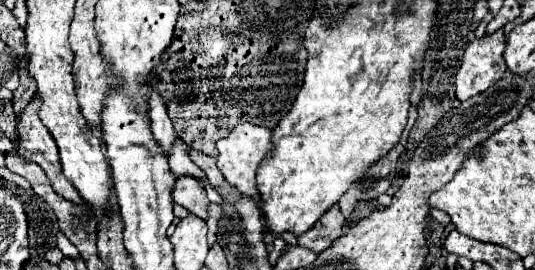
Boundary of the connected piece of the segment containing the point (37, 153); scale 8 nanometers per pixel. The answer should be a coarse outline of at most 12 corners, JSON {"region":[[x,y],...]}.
{"region":[[34,95],[18,119],[16,149],[38,163],[58,195],[82,203],[60,173],[50,131]]}

